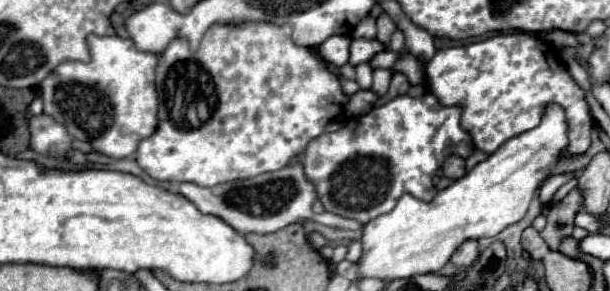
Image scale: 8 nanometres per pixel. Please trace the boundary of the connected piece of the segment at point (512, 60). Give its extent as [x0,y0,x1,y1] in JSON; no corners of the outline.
[426,32,594,156]

